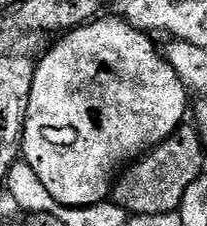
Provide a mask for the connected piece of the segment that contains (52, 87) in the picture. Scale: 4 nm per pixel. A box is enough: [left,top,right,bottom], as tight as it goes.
[21,18,191,208]

